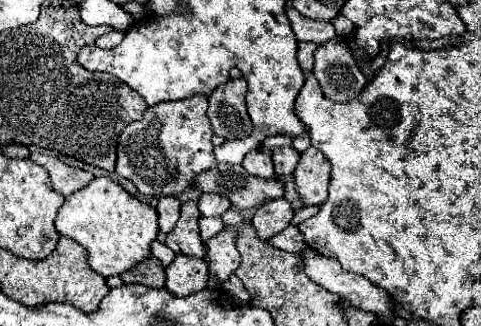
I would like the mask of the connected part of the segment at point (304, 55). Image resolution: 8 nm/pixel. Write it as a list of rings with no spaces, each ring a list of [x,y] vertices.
[[[301,41],[299,43],[299,51],[297,51],[297,59],[299,59],[299,65],[309,71],[313,67],[313,53],[319,45],[317,43],[309,43],[309,41]]]

